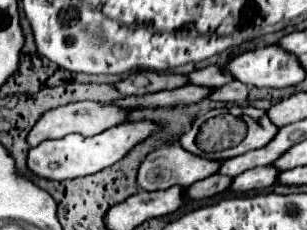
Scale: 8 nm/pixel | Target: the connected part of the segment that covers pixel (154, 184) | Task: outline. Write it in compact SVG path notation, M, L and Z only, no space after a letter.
M181 144L153 150L139 166L137 184L143 190L165 190L181 184L191 186L203 178L217 174L221 160L209 162L197 154L189 154Z

